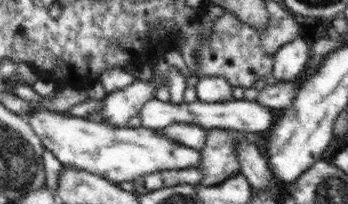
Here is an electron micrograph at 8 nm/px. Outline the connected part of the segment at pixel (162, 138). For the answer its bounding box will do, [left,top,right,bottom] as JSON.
[28,110,201,184]

